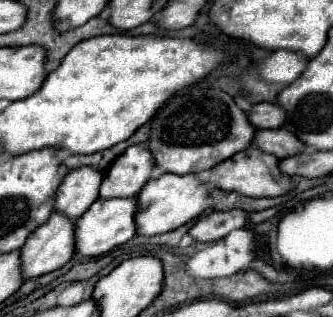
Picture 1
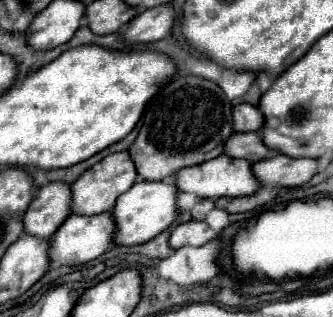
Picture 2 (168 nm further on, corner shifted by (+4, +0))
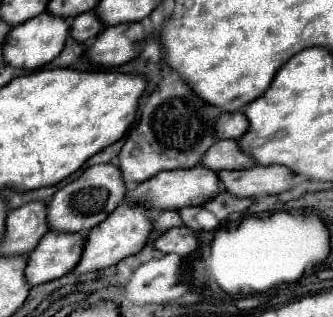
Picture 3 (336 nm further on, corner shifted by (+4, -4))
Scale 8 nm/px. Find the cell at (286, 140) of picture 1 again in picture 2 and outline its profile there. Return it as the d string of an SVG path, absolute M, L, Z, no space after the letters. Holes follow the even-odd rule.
M246 132L246 134L232 134L224 142L224 154L230 158L244 158L248 162L260 162L274 152L270 148L264 148L264 142L260 140L258 134Z

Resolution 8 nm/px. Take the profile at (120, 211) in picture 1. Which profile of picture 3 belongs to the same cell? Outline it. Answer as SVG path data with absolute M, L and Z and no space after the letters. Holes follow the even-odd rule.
M48 232L28 256L26 280L30 286L62 278L72 272L84 252L86 236L80 232Z

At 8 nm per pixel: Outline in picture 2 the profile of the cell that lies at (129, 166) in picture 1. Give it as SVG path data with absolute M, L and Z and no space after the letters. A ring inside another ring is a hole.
M116 152L106 156L104 160L96 162L92 168L88 168L72 186L72 204L70 210L72 214L80 216L94 216L102 212L110 212L114 208L114 202L120 194L124 194L134 182L136 182L136 168L128 156L128 152Z

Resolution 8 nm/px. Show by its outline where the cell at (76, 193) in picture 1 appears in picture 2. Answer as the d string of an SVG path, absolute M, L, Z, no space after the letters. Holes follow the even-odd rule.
M64 182L42 186L24 214L24 232L28 236L48 240L48 236L52 236L52 232L56 232L60 226L60 220L66 220L70 216L68 196L68 184Z

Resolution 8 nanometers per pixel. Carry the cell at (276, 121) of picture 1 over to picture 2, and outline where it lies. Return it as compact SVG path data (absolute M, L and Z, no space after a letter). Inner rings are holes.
M236 104L232 108L232 128L234 132L258 132L264 124L260 110L252 104Z

